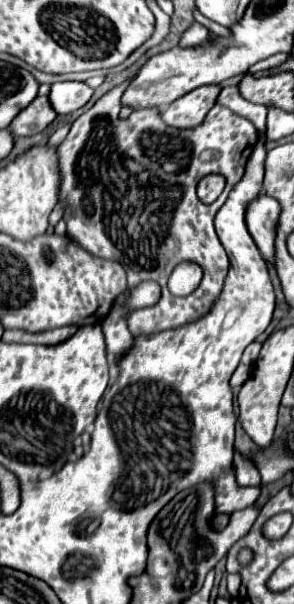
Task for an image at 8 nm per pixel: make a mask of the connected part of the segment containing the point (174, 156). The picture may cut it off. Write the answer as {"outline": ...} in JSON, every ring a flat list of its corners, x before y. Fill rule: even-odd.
{"outline":[[131,78,111,88,109,92,105,92,87,112,83,112,73,122,71,132,59,146,59,168,61,168,59,198,67,202,67,208,63,214,67,222,67,234,91,254,121,262,129,276,129,290,143,280,155,280,161,284,163,296,159,304,155,304,153,308,135,310,127,316,131,334,147,336,147,334,155,334,155,332,163,332,175,326,189,324,197,320,197,316,201,318,203,314,209,312,211,304,221,294,223,280,229,270,229,258,215,234,213,218,217,210,223,206,223,202,227,200,229,190,243,176,245,164,253,152,253,146,259,134,249,120,237,116,235,112,231,112,229,108,223,108,221,104,215,104,209,110,207,120,203,120,199,128,187,128,187,130,177,130,177,128,163,124,157,108,135,110,131,116,121,119,117,116,121,108,119,102,129,82],[207,174,221,174,227,180,221,198,217,198,215,204,209,204,209,206,203,204,195,194,197,182],[185,260,197,262,203,268,205,276,193,294,185,298,177,298,169,292,167,280,173,268]]}

